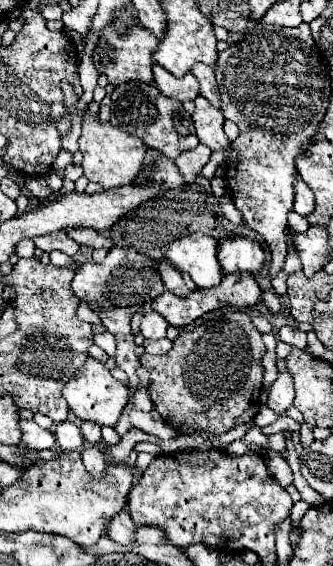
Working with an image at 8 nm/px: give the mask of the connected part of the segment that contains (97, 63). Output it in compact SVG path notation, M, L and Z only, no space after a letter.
M106 25L100 31L96 49L94 49L94 67L98 69L98 73L106 75L108 81L116 87L124 81L130 79L138 79L144 83L152 81L152 53L158 47L158 39L154 37L154 33L150 33L148 29L142 29L142 25L134 25L134 29L130 29L130 33L114 33L114 29L110 29L110 25Z

